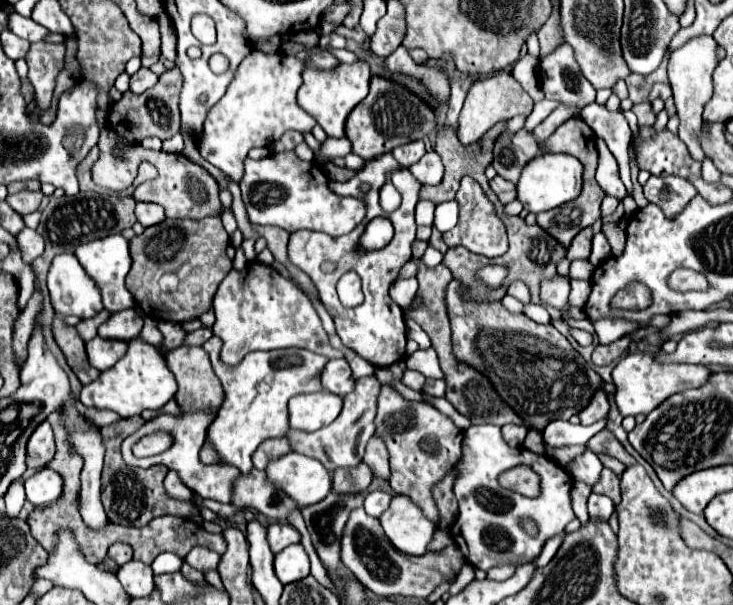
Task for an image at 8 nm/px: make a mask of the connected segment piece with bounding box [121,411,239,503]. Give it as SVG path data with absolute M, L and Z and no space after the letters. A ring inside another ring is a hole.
M197 411L197 413L183 413L181 417L173 417L173 415L159 415L155 419L151 419L149 423L145 423L139 431L135 431L133 435L129 435L125 441L123 441L123 459L127 465L131 467L151 467L151 465L165 465L169 469L175 469L181 477L181 481L191 489L195 491L197 495L205 497L205 499L215 499L215 501L221 501L221 503L229 503L231 501L231 485L235 481L235 477L239 475L239 469L233 469L233 465L205 465L201 463L199 459L199 449L205 441L205 435L207 435L207 429L209 425L213 423L215 415L209 413L209 411ZM157 431L165 431L165 433L171 433L173 437L173 445L159 453L159 455L153 455L153 457L135 457L131 447L145 435L151 435L151 433L157 433Z

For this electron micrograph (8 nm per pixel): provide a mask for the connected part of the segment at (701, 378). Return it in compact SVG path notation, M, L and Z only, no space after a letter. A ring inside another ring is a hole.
M633 353L633 355L623 357L617 363L617 367L613 369L613 383L617 387L615 403L623 417L627 417L627 415L635 417L639 413L647 415L657 405L661 405L667 397L681 393L685 389L701 387L709 375L711 375L711 371L703 365L683 365L683 363L661 365L653 359L653 353Z

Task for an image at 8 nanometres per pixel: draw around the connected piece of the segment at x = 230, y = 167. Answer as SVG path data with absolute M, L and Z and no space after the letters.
M253 49L235 71L235 79L227 93L215 107L211 107L205 119L199 143L201 157L239 183L243 177L243 161L251 147L269 147L273 139L279 139L291 129L301 133L313 129L317 121L311 119L311 115L295 101L295 93L301 87L301 75L307 67L335 69L337 65L337 57L329 51L319 51L307 59L297 59L295 55L285 55L281 51L269 55L261 49Z

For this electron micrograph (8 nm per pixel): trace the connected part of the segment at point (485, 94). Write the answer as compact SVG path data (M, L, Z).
M501 71L487 79L479 79L469 87L463 109L459 113L459 129L457 129L459 141L463 145L471 145L471 143L479 141L495 123L511 119L521 113L531 113L531 109L533 109L531 97L523 91L523 87L515 81L515 77L511 73Z

